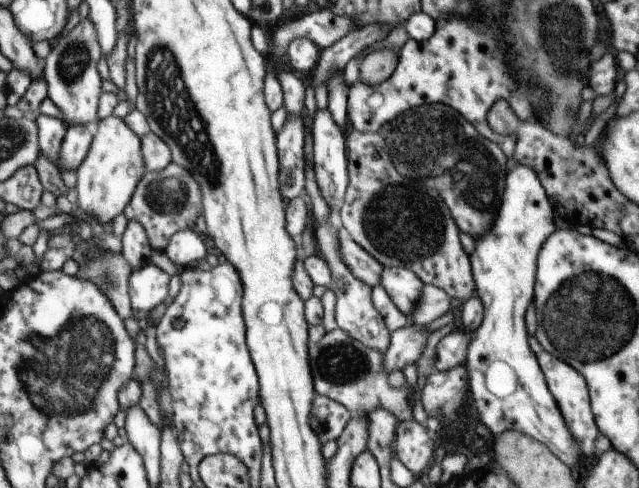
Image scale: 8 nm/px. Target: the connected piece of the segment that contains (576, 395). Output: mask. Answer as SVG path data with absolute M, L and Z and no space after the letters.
M541 351L537 354L538 363L545 375L545 381L549 384L553 397L558 401L558 407L562 411L563 419L566 420L567 427L571 429L571 435L575 437L577 447L581 449L583 458L589 459L597 453L595 439L599 435L599 428L595 423L595 417L590 405L589 390L582 372L577 371L571 364L553 357L549 351Z

